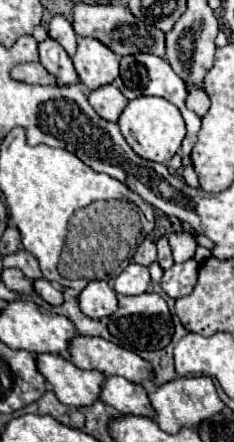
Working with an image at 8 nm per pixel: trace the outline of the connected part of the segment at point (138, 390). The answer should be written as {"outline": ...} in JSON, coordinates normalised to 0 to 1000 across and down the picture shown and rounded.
{"outline":[[[449,851],[423,900],[457,919],[491,923],[491,932],[509,937],[585,937],[654,946],[654,923],[611,873],[526,851]]]}

